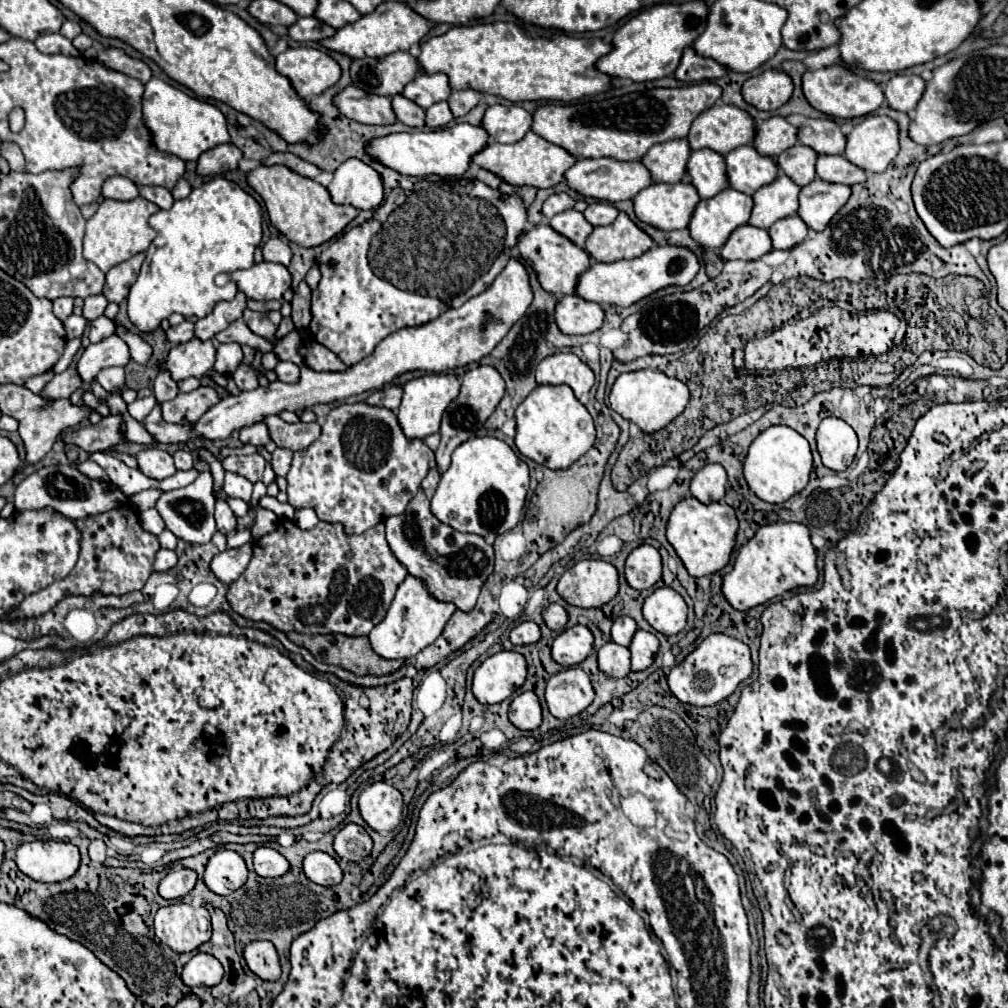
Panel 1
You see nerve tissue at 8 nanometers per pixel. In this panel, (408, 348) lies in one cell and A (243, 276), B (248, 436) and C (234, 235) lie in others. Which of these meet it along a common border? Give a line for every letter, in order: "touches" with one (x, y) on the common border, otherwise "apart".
A: apart
B: touches (251, 425)
C: apart

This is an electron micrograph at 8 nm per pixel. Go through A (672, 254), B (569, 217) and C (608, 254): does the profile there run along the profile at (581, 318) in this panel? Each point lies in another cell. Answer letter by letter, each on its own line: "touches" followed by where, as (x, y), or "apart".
A: touches (588, 300)
B: apart
C: apart

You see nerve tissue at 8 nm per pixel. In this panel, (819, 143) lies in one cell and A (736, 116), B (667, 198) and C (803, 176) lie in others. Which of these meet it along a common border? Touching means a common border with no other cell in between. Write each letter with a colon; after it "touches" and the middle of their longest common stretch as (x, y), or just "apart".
A: apart
B: apart
C: touches (808, 147)

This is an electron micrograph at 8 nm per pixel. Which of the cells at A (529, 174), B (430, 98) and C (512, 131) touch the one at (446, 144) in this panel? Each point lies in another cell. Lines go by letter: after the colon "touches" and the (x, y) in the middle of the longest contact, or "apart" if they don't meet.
A: touches (478, 151)
B: apart
C: touches (484, 130)

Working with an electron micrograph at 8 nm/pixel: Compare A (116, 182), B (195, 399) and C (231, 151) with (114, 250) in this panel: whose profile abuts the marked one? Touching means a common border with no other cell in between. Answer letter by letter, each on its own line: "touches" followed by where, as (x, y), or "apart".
A: touches (122, 200)
B: apart
C: apart

